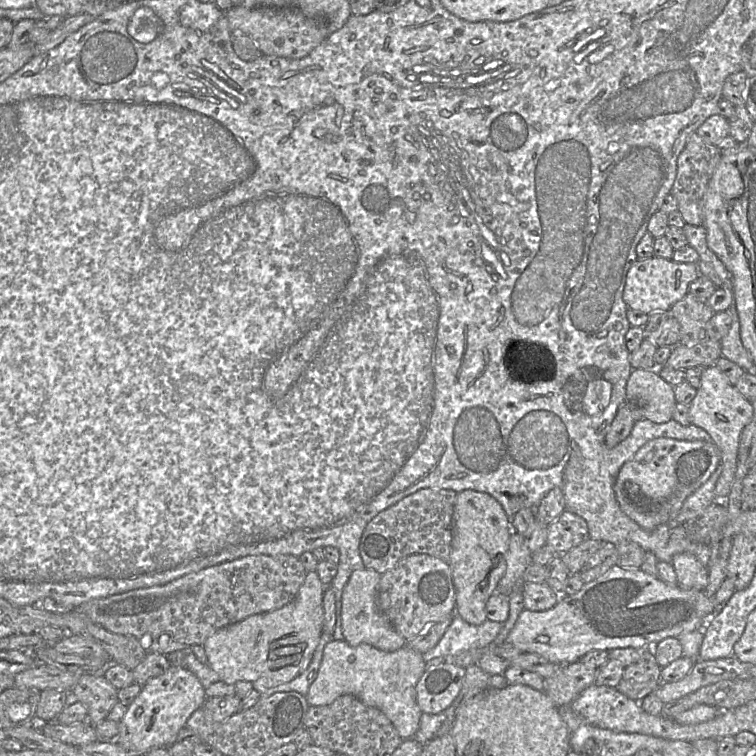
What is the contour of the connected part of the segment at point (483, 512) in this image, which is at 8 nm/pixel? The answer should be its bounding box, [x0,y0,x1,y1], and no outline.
[449,489,510,626]

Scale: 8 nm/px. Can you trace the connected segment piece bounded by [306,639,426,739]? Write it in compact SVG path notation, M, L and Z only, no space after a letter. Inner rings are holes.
M332 639L324 648L317 677L306 700L310 706L324 706L341 695L353 695L365 705L383 712L402 739L412 738L419 729L422 715L416 701L416 686L425 669L423 654L406 645L396 651L385 652L369 644L351 646L344 639Z

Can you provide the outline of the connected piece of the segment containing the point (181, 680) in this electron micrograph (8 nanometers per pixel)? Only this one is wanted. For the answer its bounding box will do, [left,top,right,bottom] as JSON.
[116,665,205,750]

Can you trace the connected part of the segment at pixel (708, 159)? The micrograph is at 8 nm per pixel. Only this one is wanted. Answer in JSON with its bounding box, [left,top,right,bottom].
[671,133,722,224]

